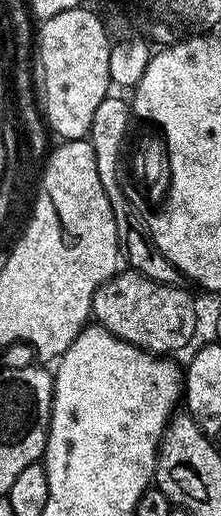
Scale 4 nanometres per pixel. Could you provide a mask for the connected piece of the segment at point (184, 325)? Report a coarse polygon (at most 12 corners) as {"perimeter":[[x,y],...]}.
{"perimeter":[[127,268],[93,292],[113,336],[171,356],[199,314],[182,285]]}

